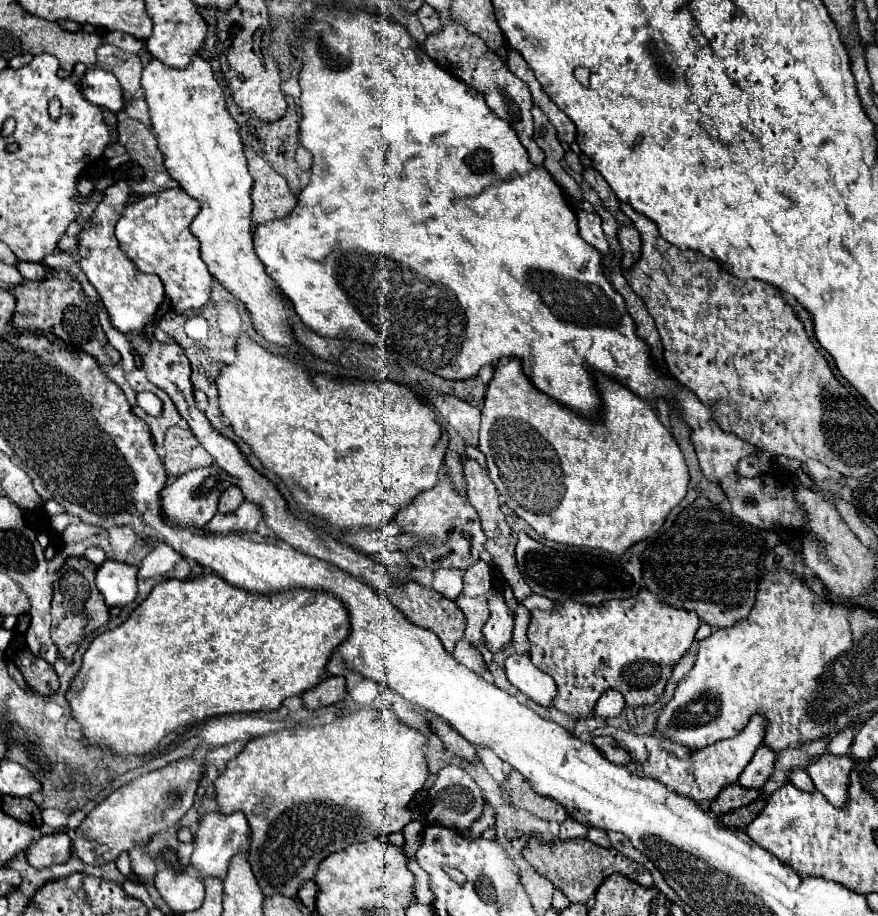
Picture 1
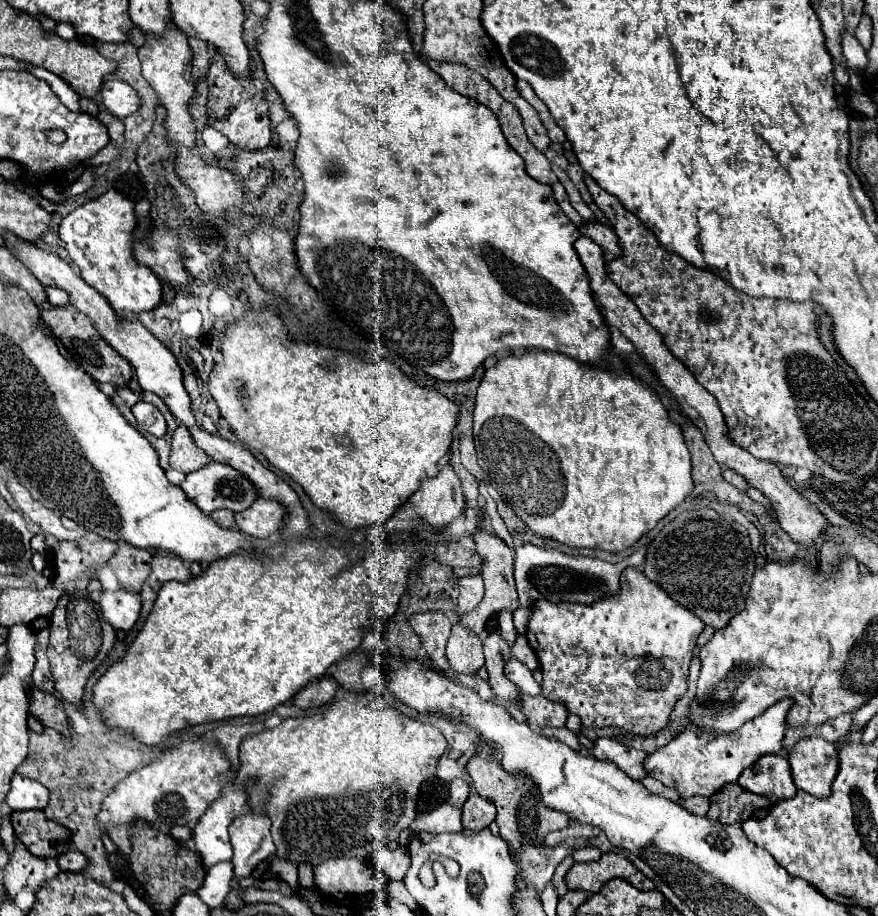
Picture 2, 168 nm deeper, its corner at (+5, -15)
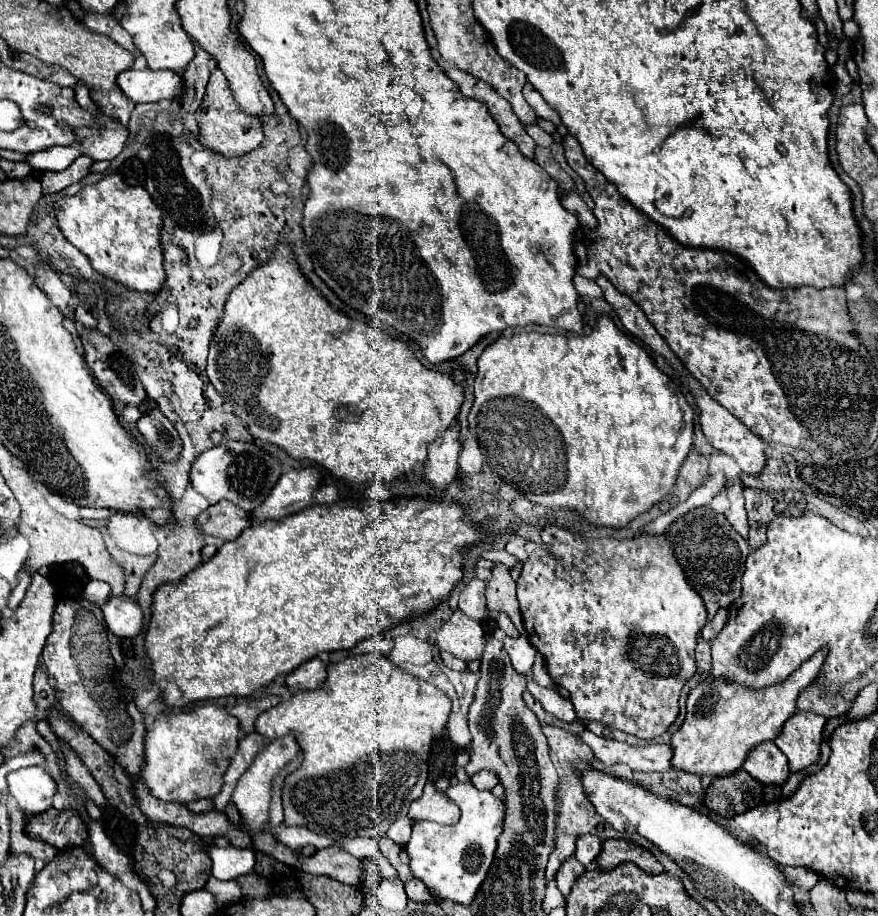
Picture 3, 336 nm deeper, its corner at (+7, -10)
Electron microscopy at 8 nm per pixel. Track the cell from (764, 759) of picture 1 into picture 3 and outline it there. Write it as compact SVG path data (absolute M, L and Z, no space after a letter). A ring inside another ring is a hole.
M762 742L760 746L756 746L744 766L742 766L754 780L762 782L764 786L774 784L774 786L784 786L790 770L788 770L788 760L786 756L778 750L776 744L772 742Z

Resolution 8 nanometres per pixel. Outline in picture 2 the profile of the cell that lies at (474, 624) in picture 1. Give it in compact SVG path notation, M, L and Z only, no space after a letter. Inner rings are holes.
M478 523L476 531L474 531L474 541L476 541L476 551L484 557L484 567L482 567L482 579L484 579L484 587L486 587L486 595L484 599L480 601L480 605L472 611L472 613L466 613L462 615L462 623L472 629L474 633L483 633L485 631L485 623L490 617L506 609L510 613L514 613L518 609L518 593L516 593L516 587L514 587L514 551L502 541L498 539L496 535L490 535L486 529L484 529L484 523Z

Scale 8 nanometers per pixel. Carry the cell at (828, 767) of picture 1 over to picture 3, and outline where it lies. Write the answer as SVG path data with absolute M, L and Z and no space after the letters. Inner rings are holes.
M798 712L788 718L774 744L788 758L790 772L802 772L818 764L824 724L826 718L814 712Z

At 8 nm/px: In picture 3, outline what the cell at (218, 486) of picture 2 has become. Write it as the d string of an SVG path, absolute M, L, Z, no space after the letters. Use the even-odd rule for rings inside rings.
M230 440L226 444L218 444L198 454L198 458L190 468L190 484L210 504L216 504L220 500L230 500L236 506L242 506L242 510L252 512L256 506L262 504L262 500L274 488L280 474L282 474L282 466L276 458L272 458L270 454L266 454L254 444Z

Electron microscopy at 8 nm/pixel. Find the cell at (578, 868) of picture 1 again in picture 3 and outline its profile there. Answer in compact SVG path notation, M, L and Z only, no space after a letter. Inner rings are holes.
M606 840L602 844L602 852L596 858L598 868L612 870L624 862L634 862L646 874L662 874L664 872L660 862L656 862L656 858L650 852L646 852L644 848L640 848L628 840Z

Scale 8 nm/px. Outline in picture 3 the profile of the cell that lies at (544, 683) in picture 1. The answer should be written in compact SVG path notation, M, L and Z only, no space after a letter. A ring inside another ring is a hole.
M520 636L520 638L506 638L504 640L504 648L506 648L506 652L512 658L514 670L524 674L524 676L528 676L530 670L532 670L532 664L534 664L534 656L536 656L536 650L528 642L528 638L524 638L524 636Z

